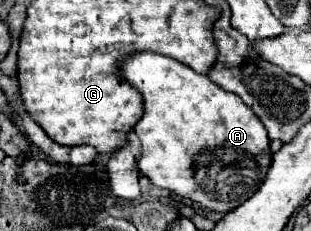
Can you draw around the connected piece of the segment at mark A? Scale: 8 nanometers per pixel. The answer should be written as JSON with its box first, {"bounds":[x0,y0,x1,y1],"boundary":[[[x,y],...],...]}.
{"bounds":[121,52,271,214],"boundary":[[[143,52],[127,56],[121,64],[123,78],[135,86],[145,98],[145,114],[137,122],[135,132],[141,138],[143,154],[139,158],[139,170],[155,186],[189,198],[207,210],[227,214],[251,198],[265,180],[271,164],[269,136],[261,120],[253,114],[243,100],[231,92],[225,92],[209,80],[209,76],[197,74],[189,66],[167,58],[163,54]]]}

